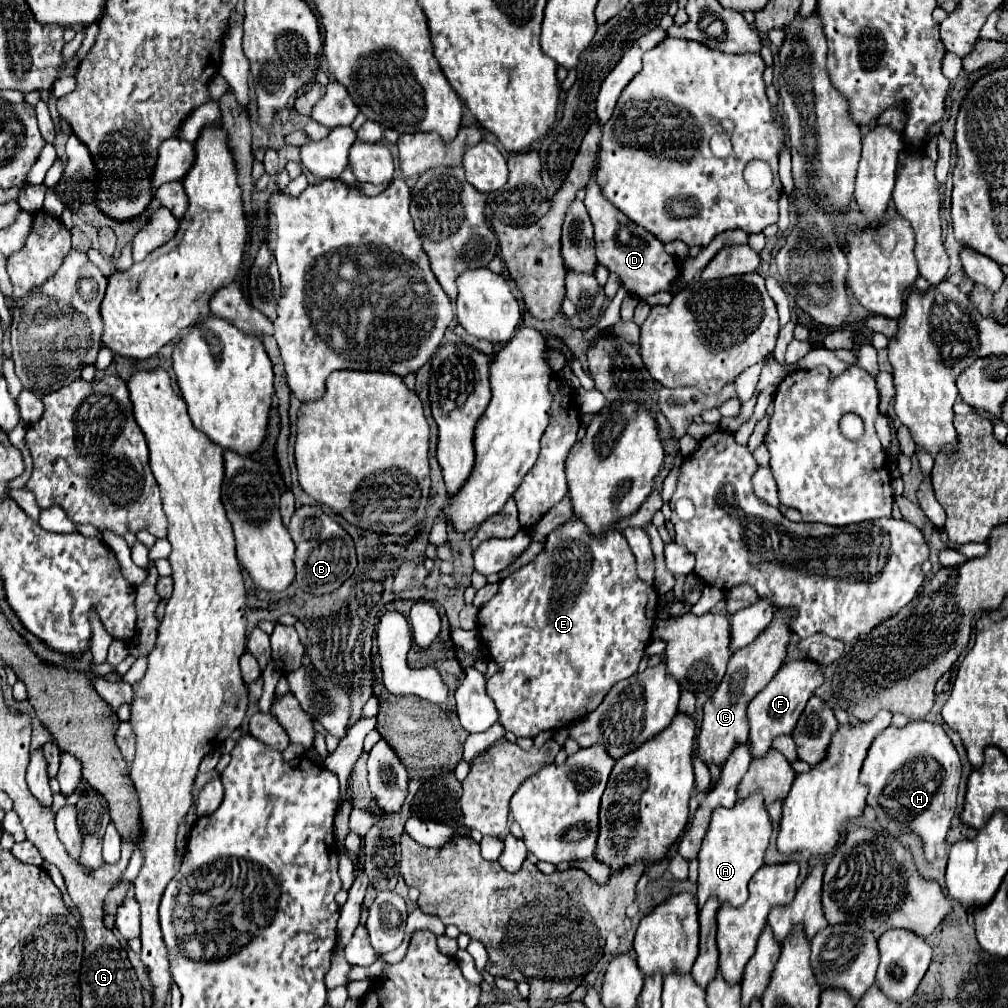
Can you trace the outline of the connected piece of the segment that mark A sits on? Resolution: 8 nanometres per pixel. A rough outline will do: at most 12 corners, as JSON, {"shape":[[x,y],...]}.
{"shape":[[760,795],[718,807],[698,853],[698,909],[740,907],[772,823]]}

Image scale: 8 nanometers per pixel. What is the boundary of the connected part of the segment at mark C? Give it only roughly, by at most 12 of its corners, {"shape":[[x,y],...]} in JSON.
{"shape":[[776,613],[734,651],[704,705],[696,757],[722,767],[748,741],[746,707],[786,657]]}

